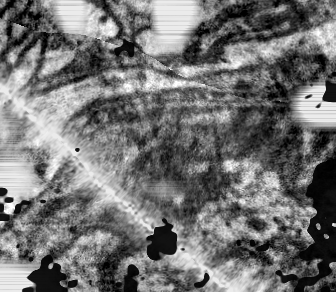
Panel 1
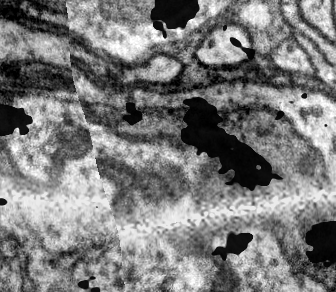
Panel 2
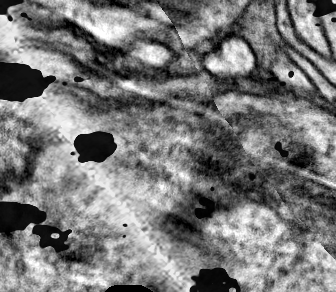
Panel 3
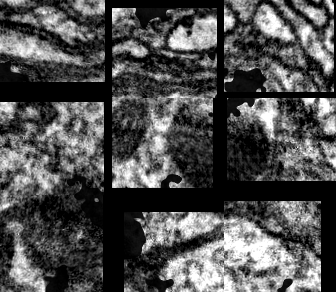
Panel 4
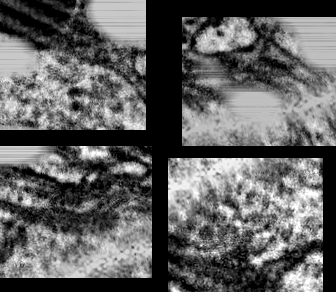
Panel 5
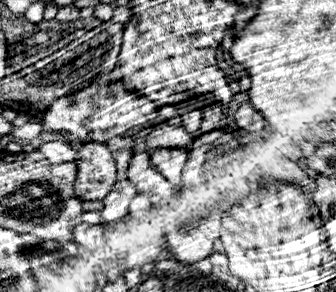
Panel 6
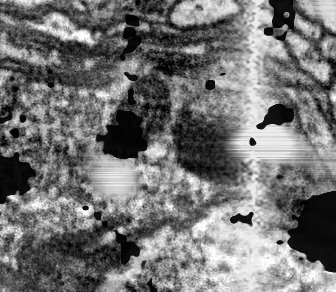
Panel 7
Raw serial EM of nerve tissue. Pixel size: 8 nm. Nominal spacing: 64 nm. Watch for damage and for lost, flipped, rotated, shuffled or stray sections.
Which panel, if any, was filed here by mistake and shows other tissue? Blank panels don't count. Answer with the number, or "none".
6

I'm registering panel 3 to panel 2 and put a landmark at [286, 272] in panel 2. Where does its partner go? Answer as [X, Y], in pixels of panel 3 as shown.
[286, 237]

